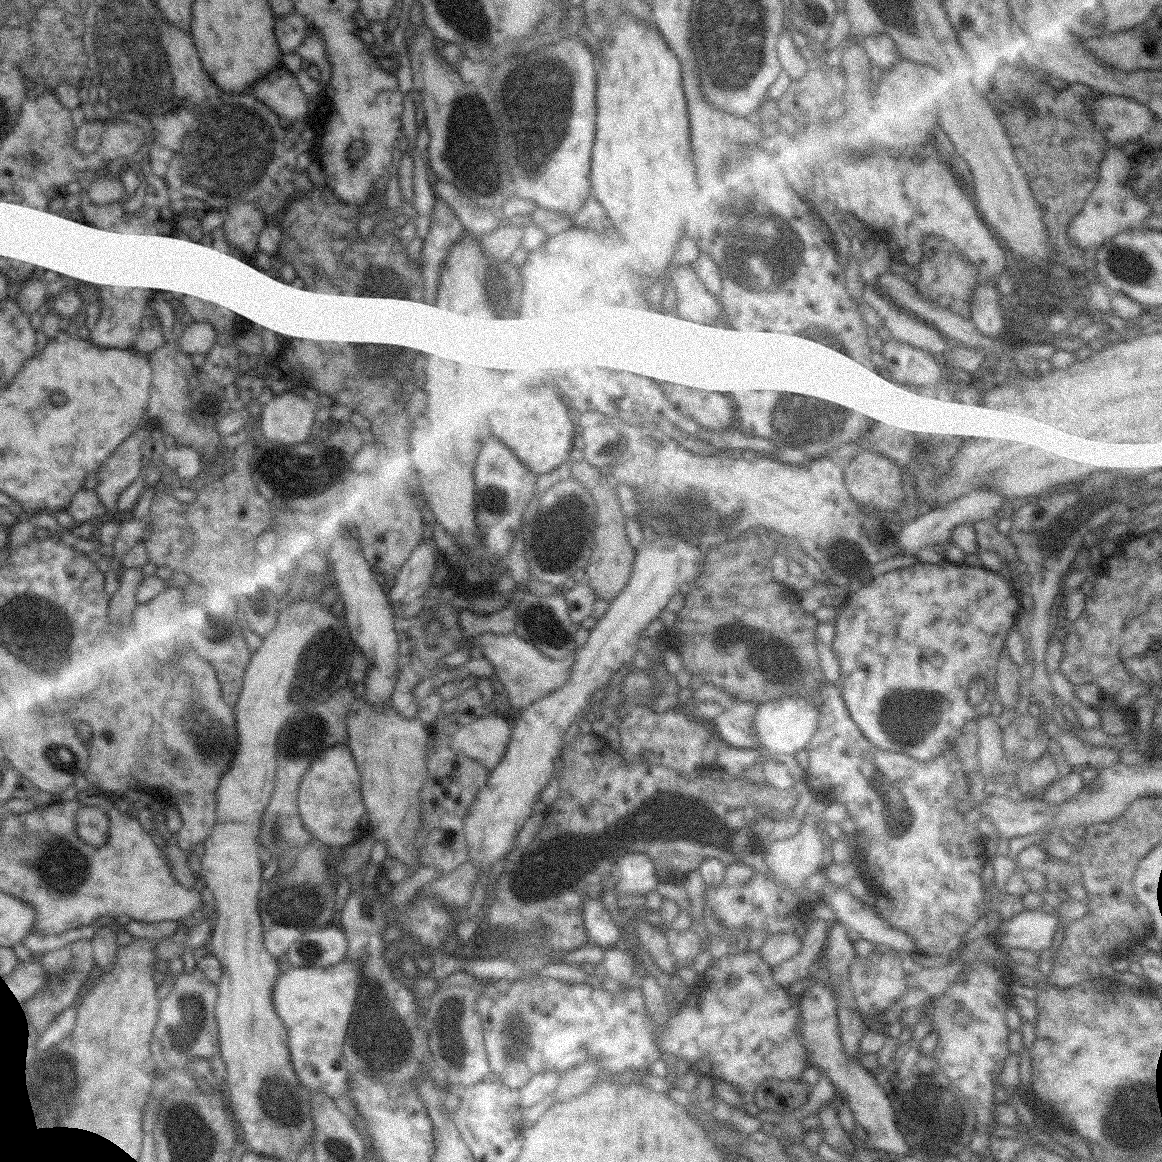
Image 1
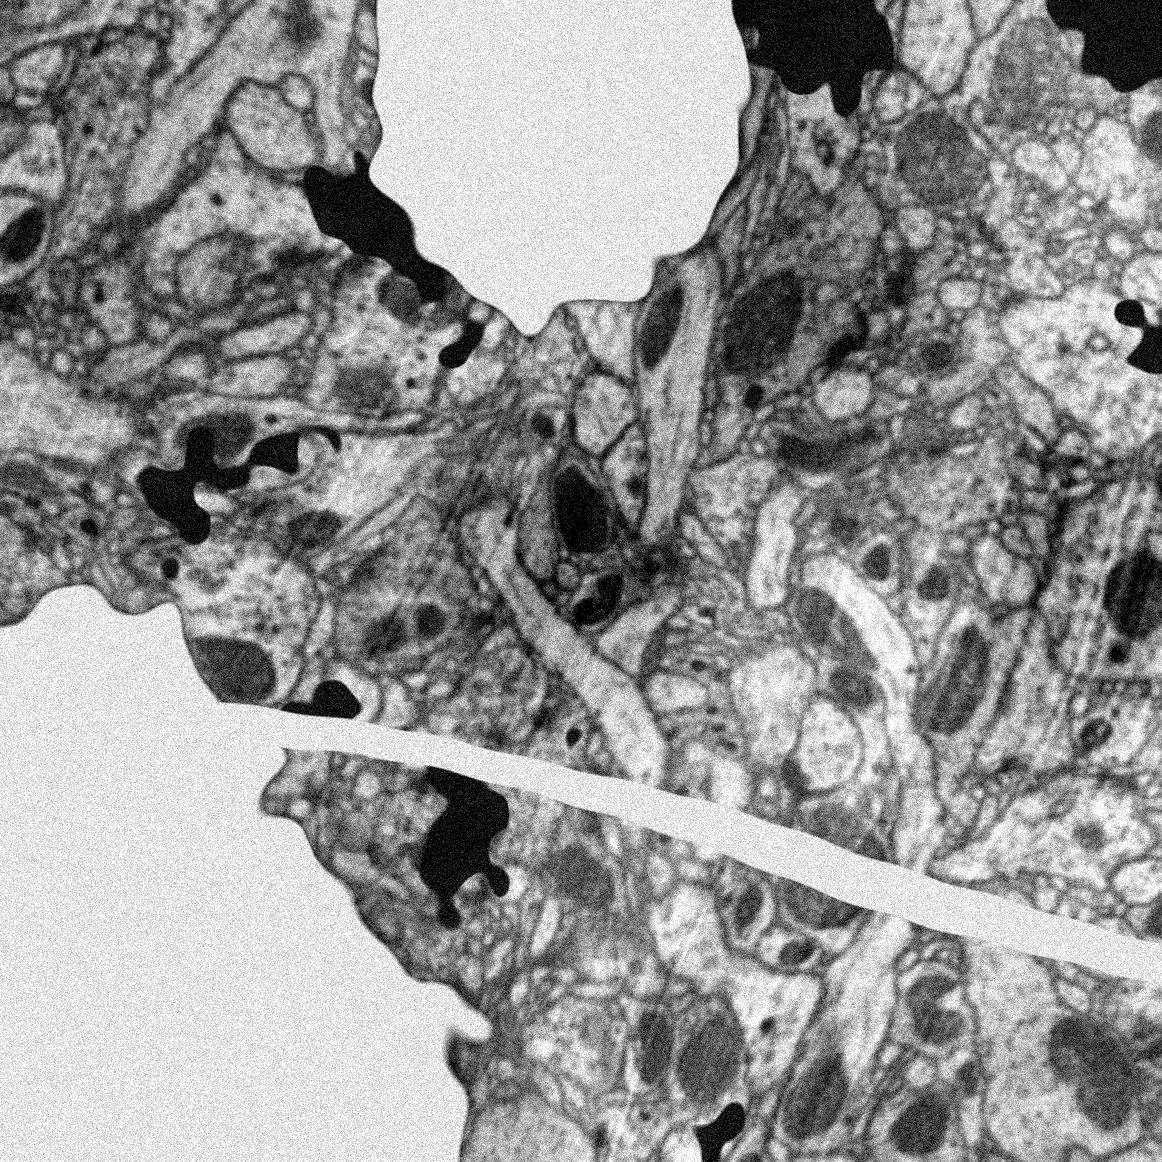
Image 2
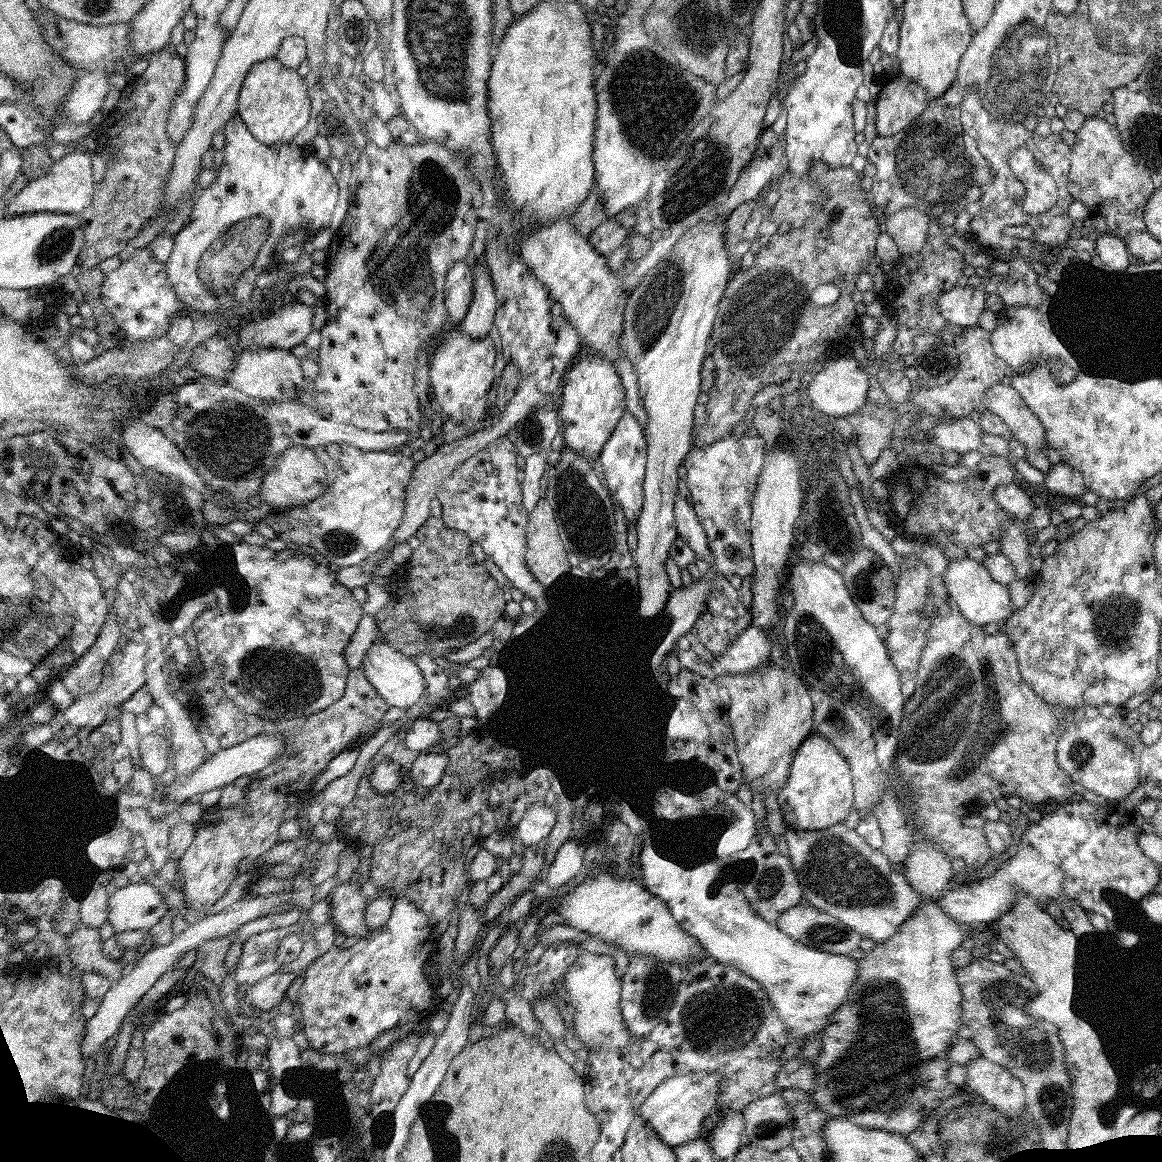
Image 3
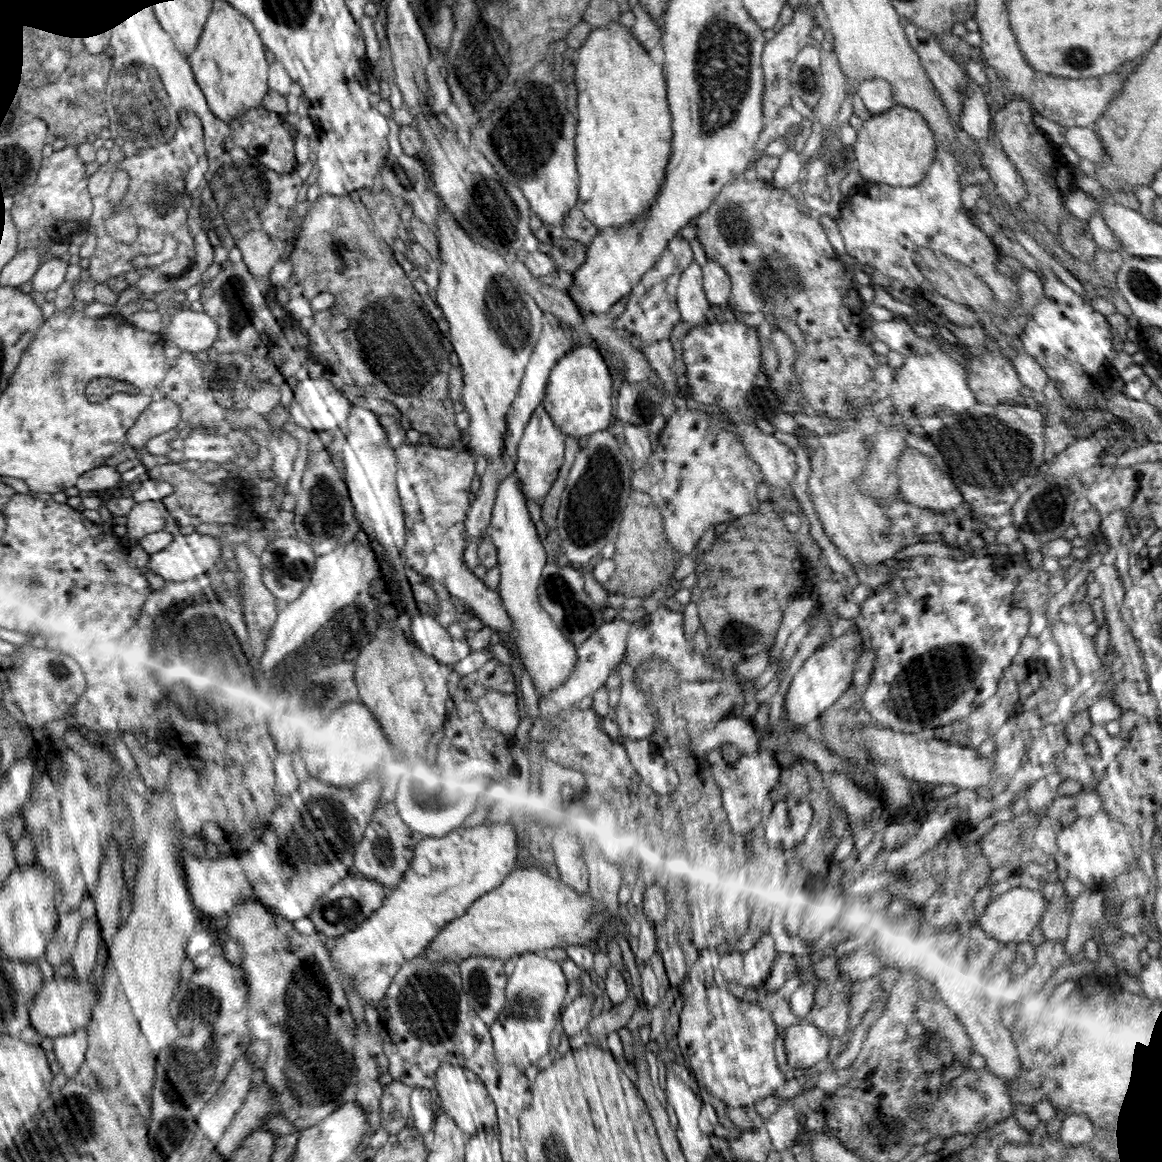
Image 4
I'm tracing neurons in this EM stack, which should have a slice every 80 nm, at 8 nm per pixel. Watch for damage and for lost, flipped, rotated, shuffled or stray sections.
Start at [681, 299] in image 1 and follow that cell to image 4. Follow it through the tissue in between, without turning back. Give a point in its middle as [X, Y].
[693, 308]

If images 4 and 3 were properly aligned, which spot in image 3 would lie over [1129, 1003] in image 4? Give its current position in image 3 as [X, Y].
[0, 987]

